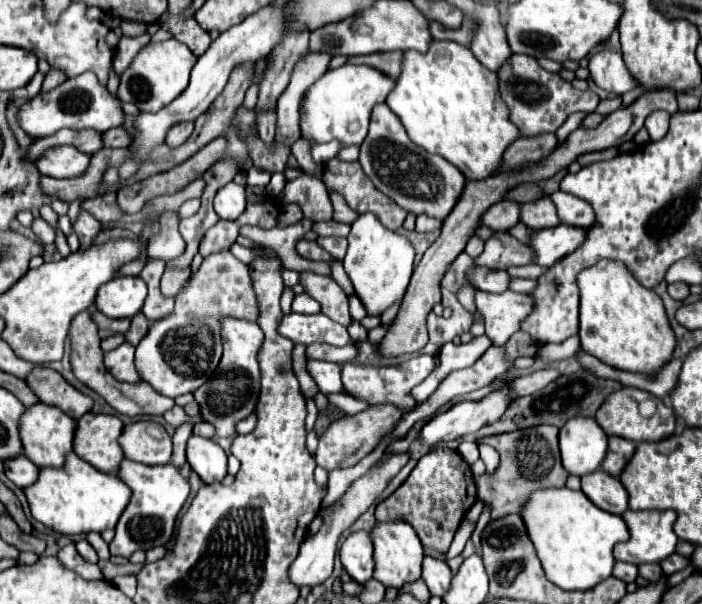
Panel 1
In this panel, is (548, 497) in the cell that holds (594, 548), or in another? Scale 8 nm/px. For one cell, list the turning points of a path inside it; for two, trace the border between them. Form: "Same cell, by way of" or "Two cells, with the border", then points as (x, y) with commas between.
Same cell, by way of (588, 544)

